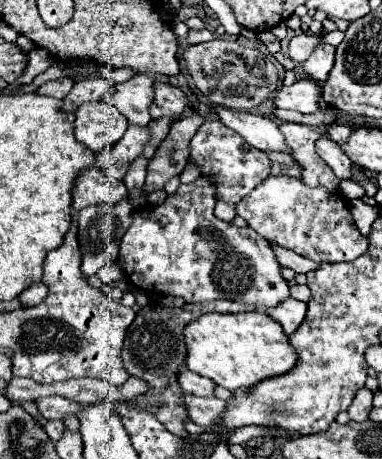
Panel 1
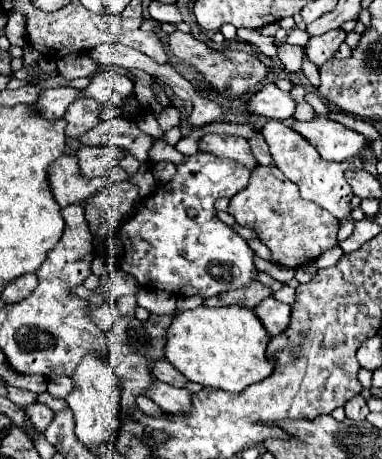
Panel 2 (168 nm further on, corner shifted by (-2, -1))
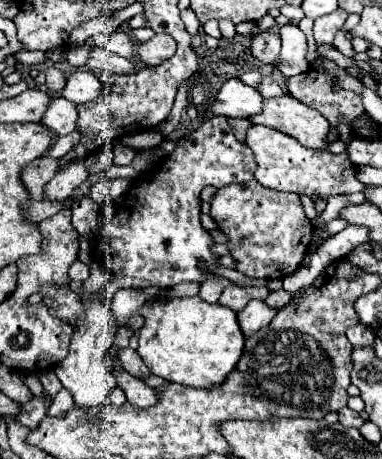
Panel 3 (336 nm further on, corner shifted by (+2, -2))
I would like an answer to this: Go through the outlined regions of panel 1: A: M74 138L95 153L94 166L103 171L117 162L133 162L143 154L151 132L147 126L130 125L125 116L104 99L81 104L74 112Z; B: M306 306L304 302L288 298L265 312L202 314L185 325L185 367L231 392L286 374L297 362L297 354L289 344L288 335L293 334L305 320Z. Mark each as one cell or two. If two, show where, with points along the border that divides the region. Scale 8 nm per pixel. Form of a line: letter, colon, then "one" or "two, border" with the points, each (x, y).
A: two, border (130, 125), (122, 133), (121, 137), (95, 153)
B: two, border (265, 313), (276, 321), (287, 335)

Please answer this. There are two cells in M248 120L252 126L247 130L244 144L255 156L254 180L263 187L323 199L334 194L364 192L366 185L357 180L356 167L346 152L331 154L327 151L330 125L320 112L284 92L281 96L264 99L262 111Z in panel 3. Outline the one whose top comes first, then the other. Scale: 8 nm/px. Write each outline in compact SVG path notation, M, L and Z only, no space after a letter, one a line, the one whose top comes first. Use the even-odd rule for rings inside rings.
M286 92L278 97L264 99L262 111L248 117L248 120L251 122L251 125L267 126L275 131L283 132L283 134L298 140L306 148L327 151L330 145L330 125L327 123L327 119L320 112L316 112L315 109L308 107Z
M252 125L248 128L244 144L255 156L257 168L254 180L263 187L279 192L291 192L308 197L322 197L364 192L366 185L357 180L356 167L351 164L346 152L331 154L329 151L319 151L306 148L293 137L275 131L262 125Z

